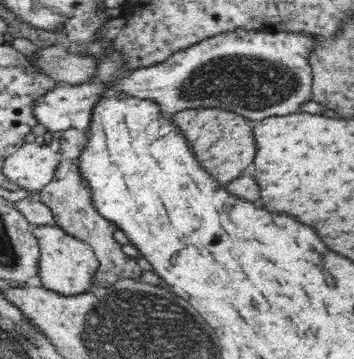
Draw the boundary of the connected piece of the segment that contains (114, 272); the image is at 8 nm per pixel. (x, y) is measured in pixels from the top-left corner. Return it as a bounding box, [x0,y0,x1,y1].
[37,129,142,288]

